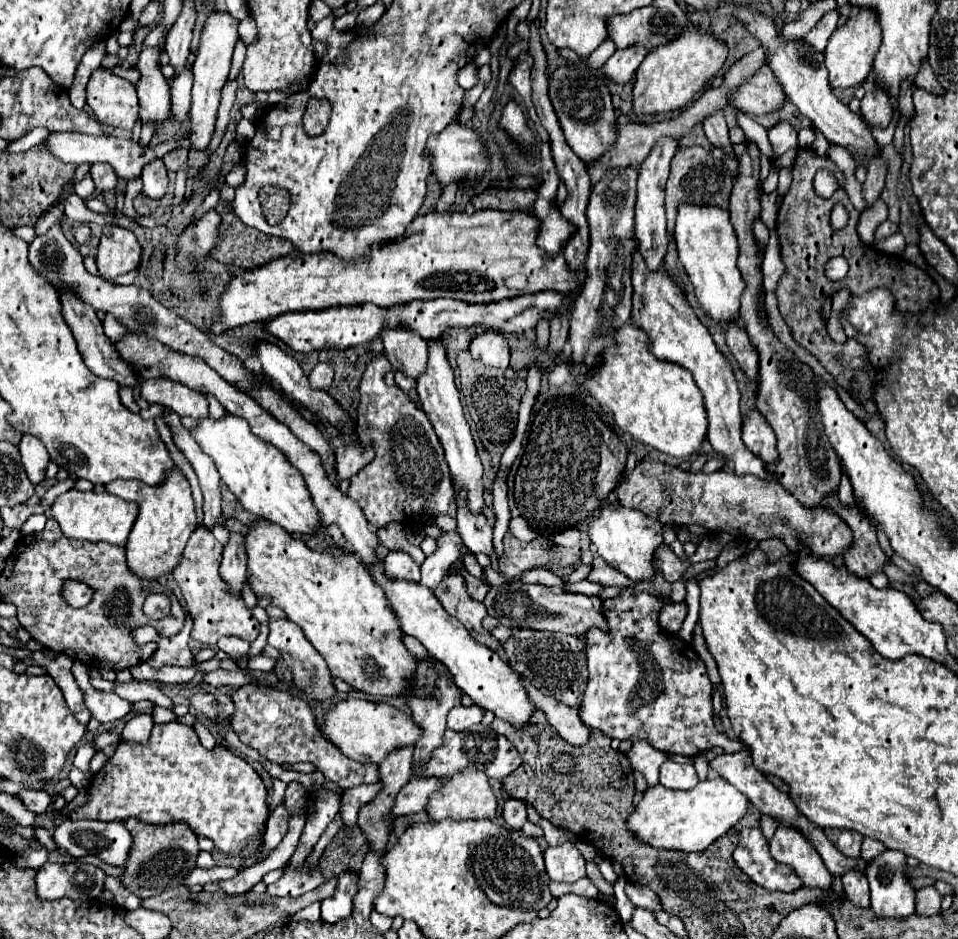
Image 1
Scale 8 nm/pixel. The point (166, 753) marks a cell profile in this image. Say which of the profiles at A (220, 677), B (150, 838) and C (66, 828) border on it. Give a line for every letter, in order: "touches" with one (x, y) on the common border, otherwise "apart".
A: apart
B: touches (163, 824)
C: touches (94, 820)

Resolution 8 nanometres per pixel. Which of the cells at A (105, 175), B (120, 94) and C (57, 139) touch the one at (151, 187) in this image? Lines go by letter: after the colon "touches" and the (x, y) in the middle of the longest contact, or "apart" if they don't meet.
A: apart
B: apart
C: touches (148, 163)

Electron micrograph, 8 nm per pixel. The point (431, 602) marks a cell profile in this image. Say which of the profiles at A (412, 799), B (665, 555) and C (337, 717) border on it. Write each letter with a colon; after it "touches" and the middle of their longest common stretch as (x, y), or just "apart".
A: apart
B: apart
C: apart

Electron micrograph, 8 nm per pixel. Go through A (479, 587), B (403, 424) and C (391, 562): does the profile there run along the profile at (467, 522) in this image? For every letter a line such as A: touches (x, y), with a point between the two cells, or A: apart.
A: apart
B: touches (455, 502)
C: apart

